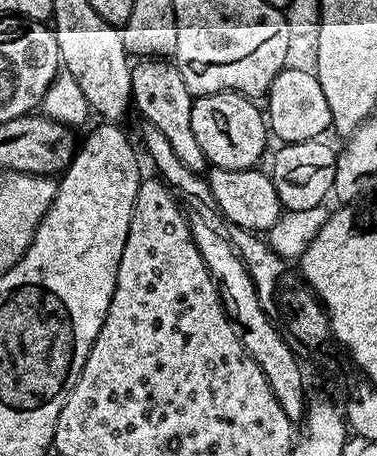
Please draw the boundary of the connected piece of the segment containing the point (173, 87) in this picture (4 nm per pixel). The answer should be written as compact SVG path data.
M142 58L131 67L130 81L130 99L136 112L138 108L139 117L152 122L152 126L157 126L168 137L168 142L172 142L172 150L176 150L176 158L180 158L184 166L201 173L208 161L200 150L200 142L196 142L196 134L192 134L192 106L195 97L190 95L188 86L184 86L184 78L180 78L177 66L166 58Z

